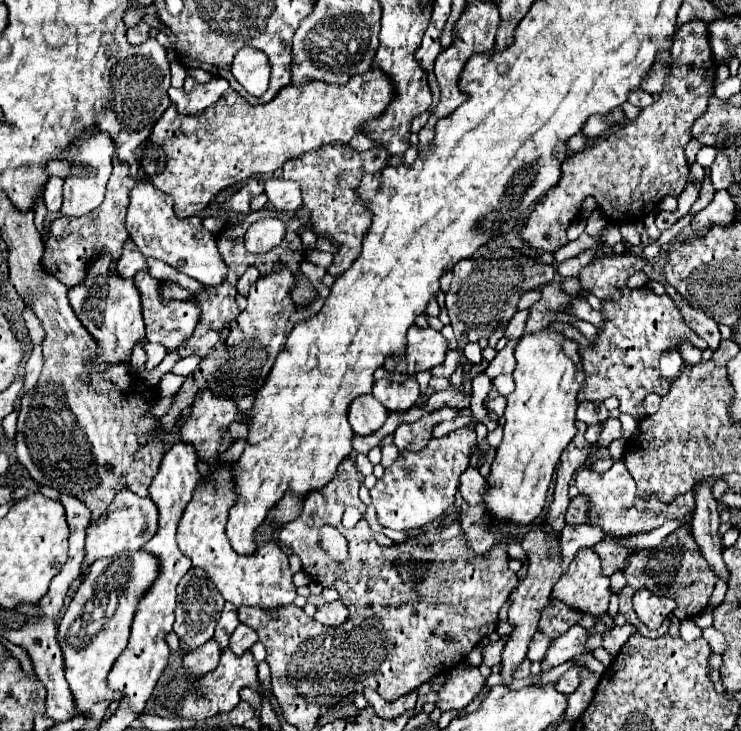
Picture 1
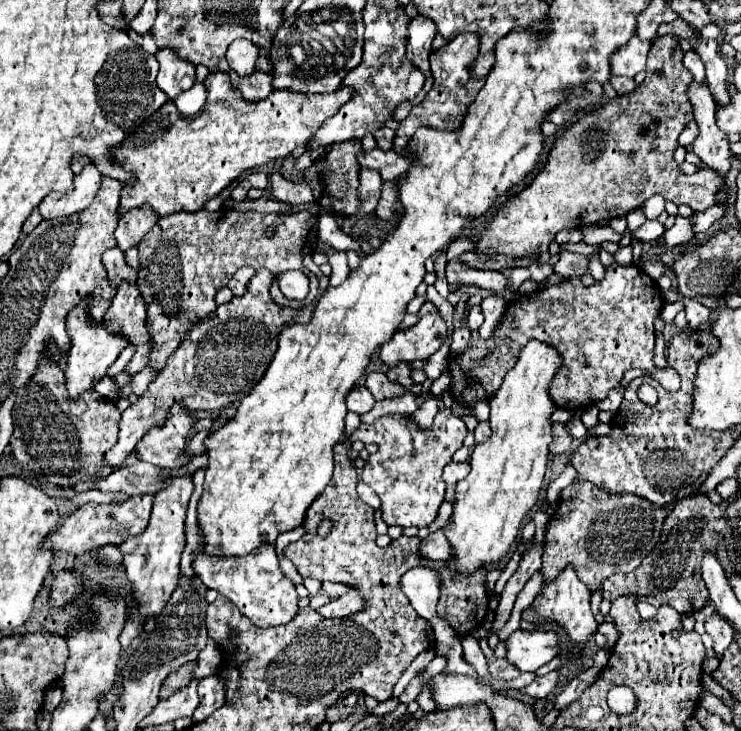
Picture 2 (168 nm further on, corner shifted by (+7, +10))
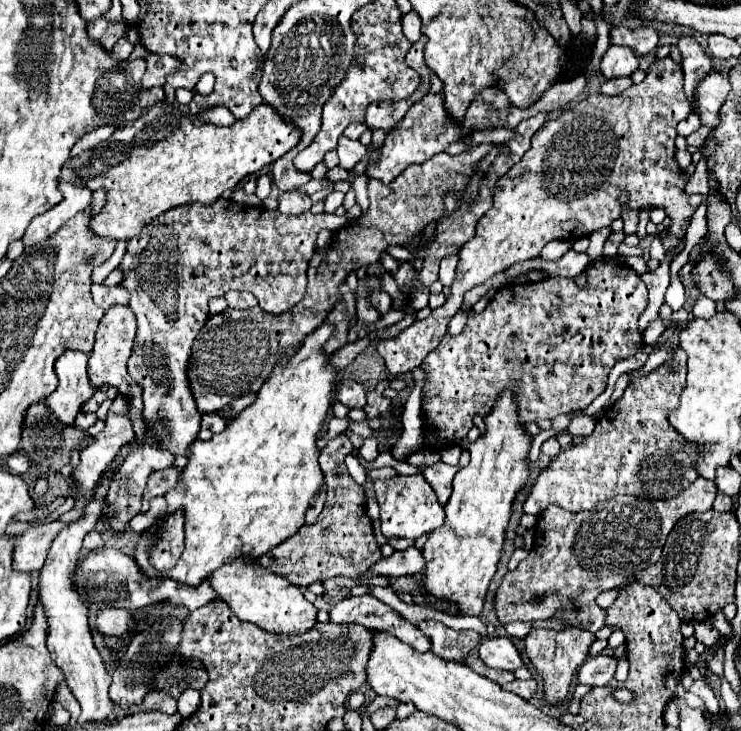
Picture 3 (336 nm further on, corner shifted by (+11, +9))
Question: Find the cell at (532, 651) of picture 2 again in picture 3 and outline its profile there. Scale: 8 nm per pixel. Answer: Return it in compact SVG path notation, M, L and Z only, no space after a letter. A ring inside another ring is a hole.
M489 637L483 639L479 645L479 657L487 667L493 669L505 669L505 671L517 671L525 667L525 661L521 659L521 653L511 643L509 637Z

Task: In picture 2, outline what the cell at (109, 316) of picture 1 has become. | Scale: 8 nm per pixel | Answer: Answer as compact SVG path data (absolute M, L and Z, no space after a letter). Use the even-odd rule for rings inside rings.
M75 306L67 318L67 332L71 336L71 350L65 368L65 386L69 398L81 396L85 390L91 390L107 372L107 368L117 360L121 350L127 346L127 340L115 334L109 334L105 326L89 326L89 316L85 306Z

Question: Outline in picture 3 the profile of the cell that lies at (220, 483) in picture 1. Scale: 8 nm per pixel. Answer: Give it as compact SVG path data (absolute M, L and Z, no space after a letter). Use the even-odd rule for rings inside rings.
M235 559L227 563L225 567L217 569L213 575L209 575L207 583L213 587L213 591L233 609L233 613L249 623L255 623L257 627L273 633L303 633L309 627L313 627L317 609L313 603L309 603L303 597L303 591L295 585L291 585L287 579L279 577L277 573L271 573L269 569L261 567L257 559Z

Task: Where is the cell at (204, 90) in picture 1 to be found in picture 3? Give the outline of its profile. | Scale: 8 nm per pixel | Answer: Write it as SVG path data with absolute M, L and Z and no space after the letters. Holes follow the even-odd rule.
M147 55L147 73L143 77L143 87L163 87L167 77L171 73L177 73L181 69L181 59L173 55Z

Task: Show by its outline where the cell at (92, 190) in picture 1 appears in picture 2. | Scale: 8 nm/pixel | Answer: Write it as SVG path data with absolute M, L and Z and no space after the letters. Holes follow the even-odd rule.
M95 164L85 166L85 170L81 170L81 176L73 178L73 186L75 188L67 194L51 192L49 196L43 198L43 202L39 204L39 212L41 212L43 220L71 216L71 214L77 214L91 206L97 190L101 186L101 174L95 168Z

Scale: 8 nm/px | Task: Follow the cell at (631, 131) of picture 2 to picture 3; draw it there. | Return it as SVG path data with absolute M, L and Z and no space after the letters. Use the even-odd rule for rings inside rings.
M671 57L655 59L651 67L645 71L645 79L639 85L629 87L625 93L609 97L603 93L589 95L583 101L577 101L557 117L553 117L545 127L541 127L531 141L531 149L523 155L523 159L513 165L495 185L493 191L493 207L479 219L475 237L467 241L459 249L459 265L457 277L451 285L451 297L439 309L433 309L431 315L423 321L413 323L405 331L401 331L393 339L385 339L377 343L379 355L385 359L391 375L403 375L413 371L423 363L429 351L433 351L443 335L447 333L449 319L459 311L463 293L473 289L475 285L485 283L489 277L501 273L503 269L539 257L545 243L553 239L579 239L589 233L609 227L615 219L621 217L623 209L653 209L661 207L671 217L673 227L669 227L667 239L663 241L665 249L677 245L677 241L685 235L687 223L695 209L703 203L703 195L687 195L685 185L689 183L689 173L683 171L675 161L675 127L679 121L689 117L689 103L685 103L683 95L683 71L681 65ZM627 191L627 205L619 203L621 193Z

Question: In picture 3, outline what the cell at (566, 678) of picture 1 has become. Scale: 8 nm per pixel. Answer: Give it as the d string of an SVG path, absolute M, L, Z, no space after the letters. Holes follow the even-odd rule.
M515 679L513 683L503 685L503 689L505 689L505 691L511 691L511 693L517 693L517 695L523 697L523 699L531 699L531 697L537 693L537 681L535 681L535 679L529 679L529 681Z

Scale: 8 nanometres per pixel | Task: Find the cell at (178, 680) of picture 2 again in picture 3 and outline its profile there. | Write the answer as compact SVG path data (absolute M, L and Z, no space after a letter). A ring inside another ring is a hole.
M149 691L145 697L145 703L139 707L139 711L163 711L163 713L175 713L177 701L167 691Z

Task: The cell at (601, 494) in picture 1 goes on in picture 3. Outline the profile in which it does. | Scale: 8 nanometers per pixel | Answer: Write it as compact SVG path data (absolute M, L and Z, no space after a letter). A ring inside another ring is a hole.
M699 477L677 499L669 499L669 501L649 501L649 499L619 495L615 499L599 503L597 507L593 507L589 511L579 511L579 513L565 511L563 507L559 507L555 503L549 505L537 519L533 549L529 551L527 559L519 563L519 567L515 571L509 571L505 575L501 587L495 595L497 617L501 619L501 623L537 621L537 619L549 619L549 617L557 615L559 611L563 611L561 617L565 621L583 623L583 627L591 633L599 631L605 625L607 615L601 607L597 607L595 597L601 591L619 587L629 575L637 575L645 567L653 565L659 559L665 539L667 539L669 531L673 529L673 525L677 523L677 519L681 519L681 515L687 515L689 511L709 509L713 505L715 493L717 493L717 487L711 481ZM573 605L577 605L581 613L575 613Z

